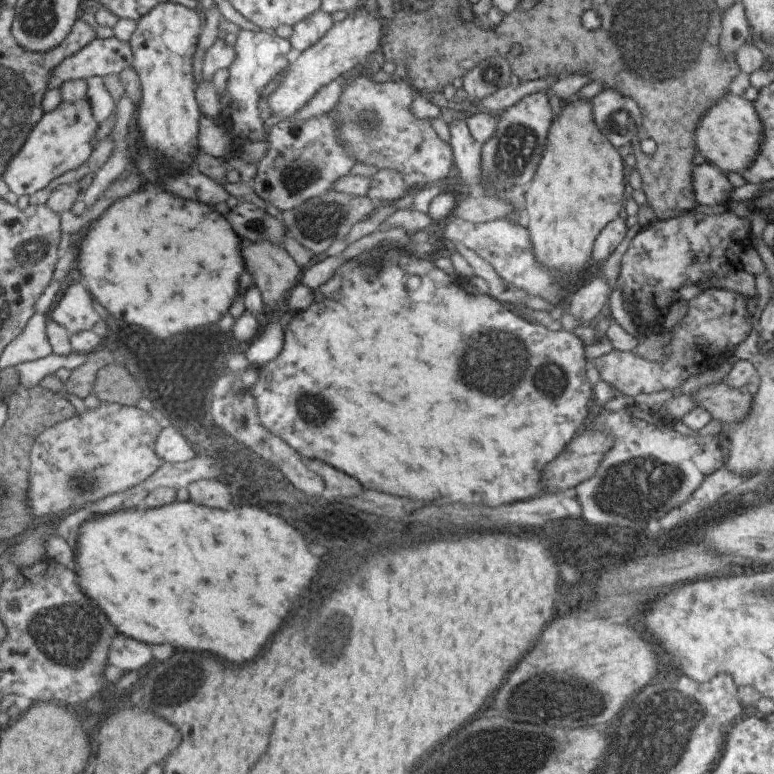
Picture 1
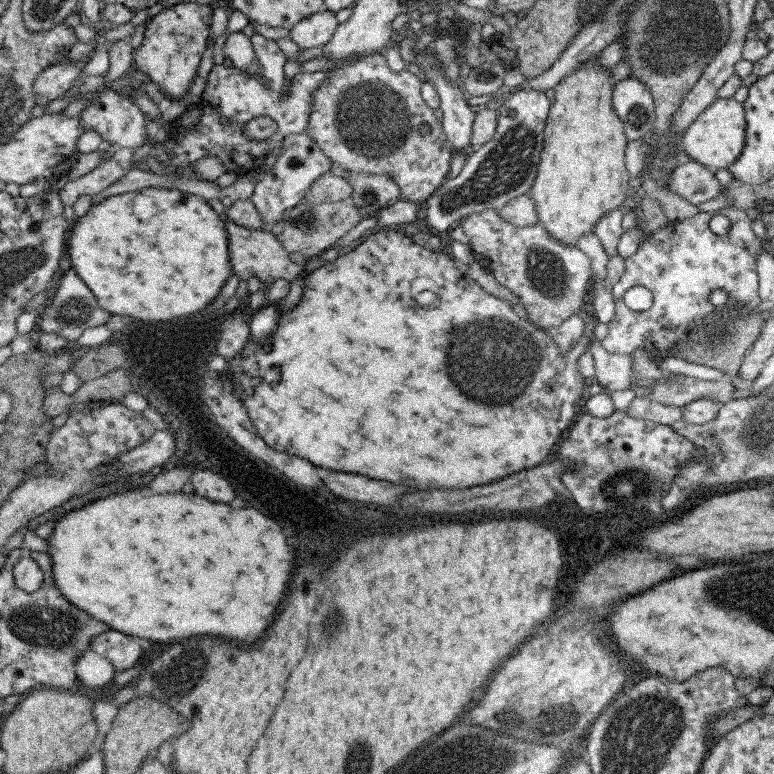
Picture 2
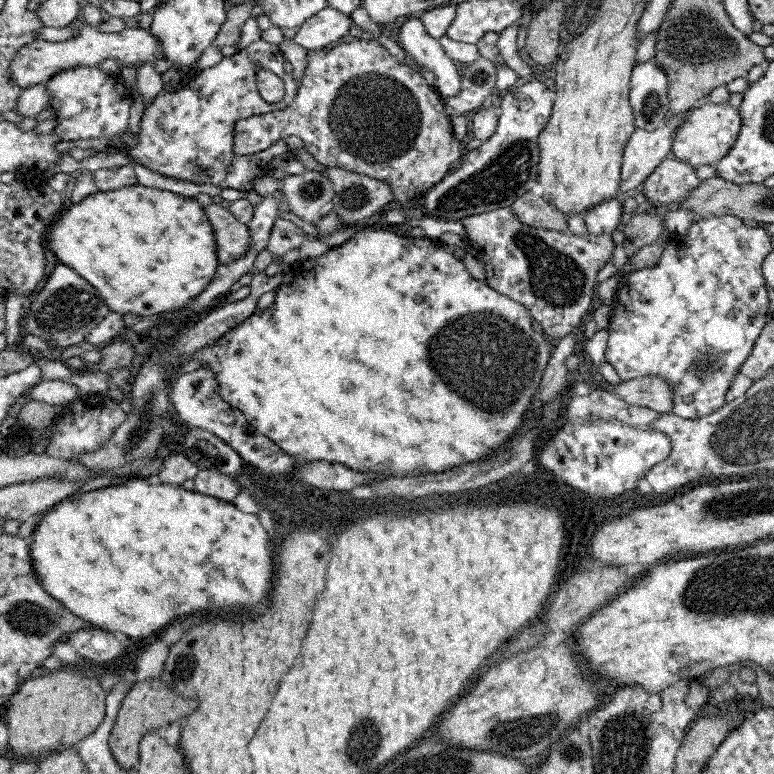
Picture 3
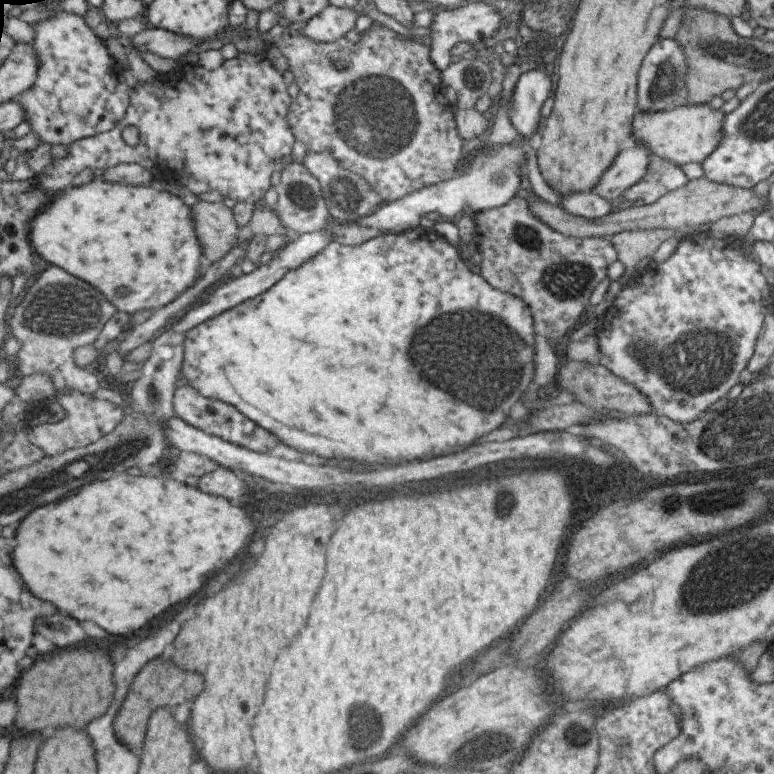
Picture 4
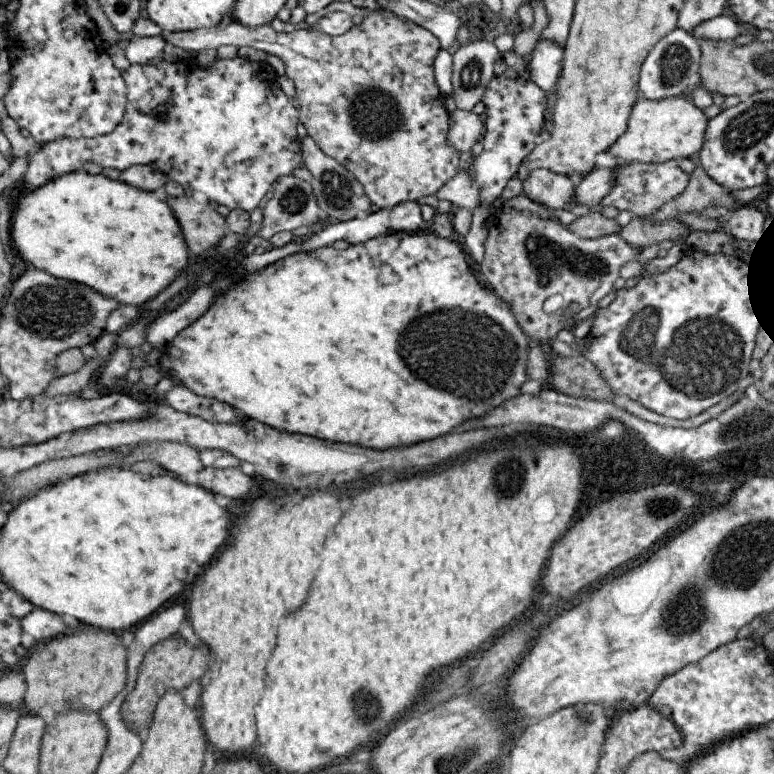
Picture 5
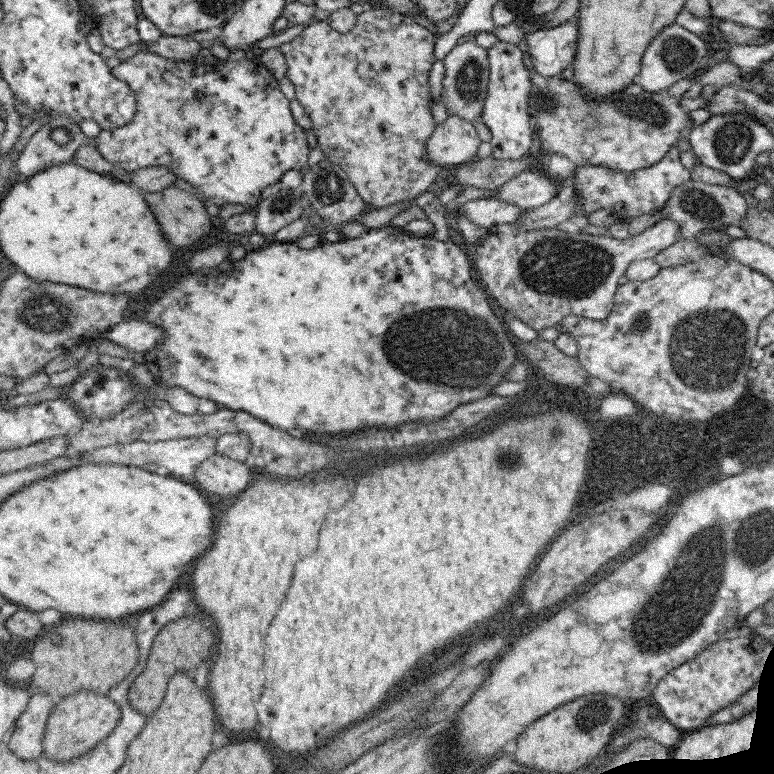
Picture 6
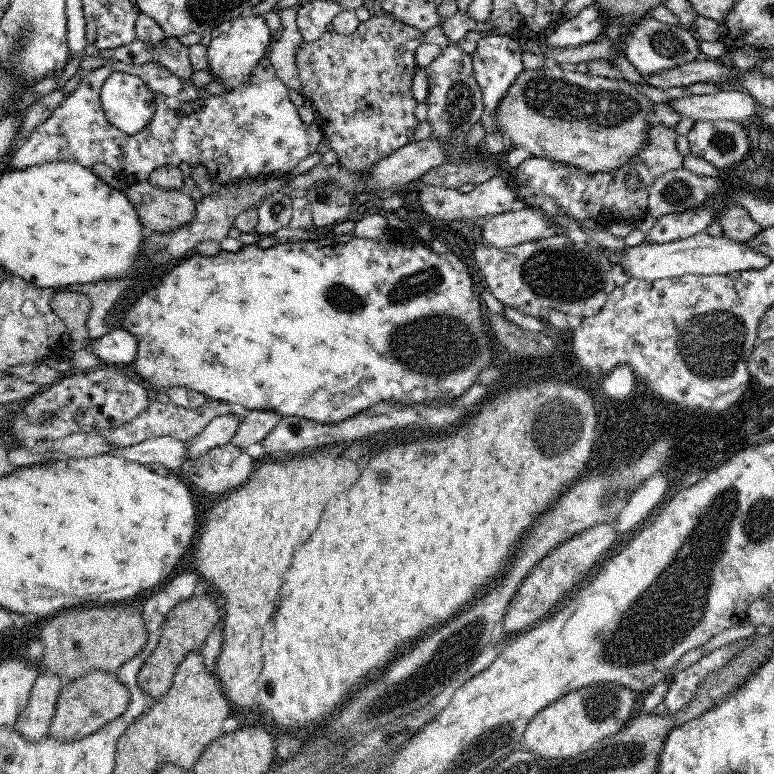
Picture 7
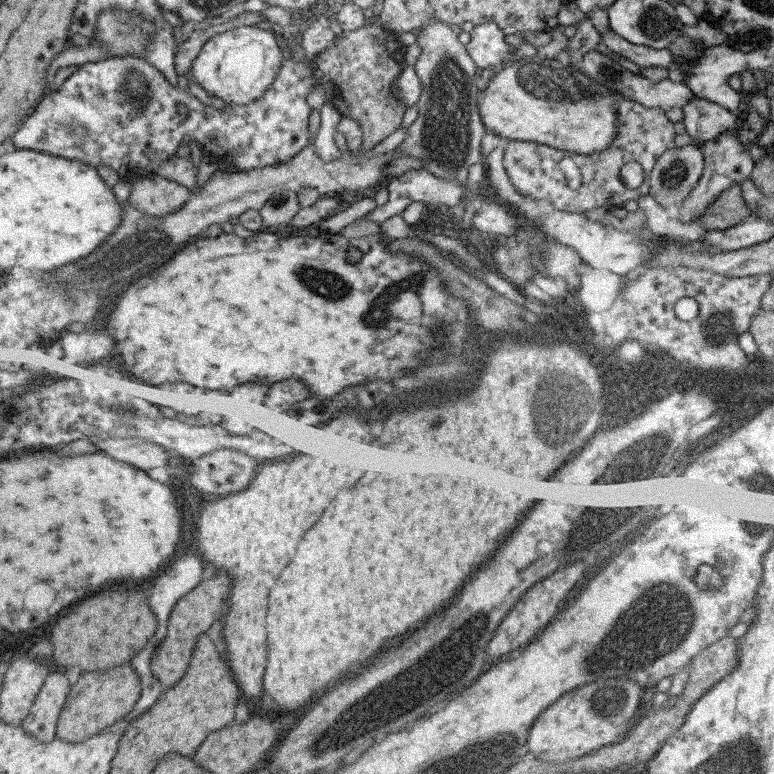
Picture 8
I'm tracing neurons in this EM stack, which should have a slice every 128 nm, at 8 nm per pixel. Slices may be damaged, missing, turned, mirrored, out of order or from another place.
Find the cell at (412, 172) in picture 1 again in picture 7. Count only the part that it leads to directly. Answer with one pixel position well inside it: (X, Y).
(361, 85)

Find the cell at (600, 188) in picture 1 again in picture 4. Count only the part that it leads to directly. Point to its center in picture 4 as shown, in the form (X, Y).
(597, 75)

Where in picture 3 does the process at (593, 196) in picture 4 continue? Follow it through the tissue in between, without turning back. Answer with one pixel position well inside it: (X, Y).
(608, 217)

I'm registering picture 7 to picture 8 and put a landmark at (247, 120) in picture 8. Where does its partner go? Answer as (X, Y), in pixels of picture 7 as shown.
(246, 127)

